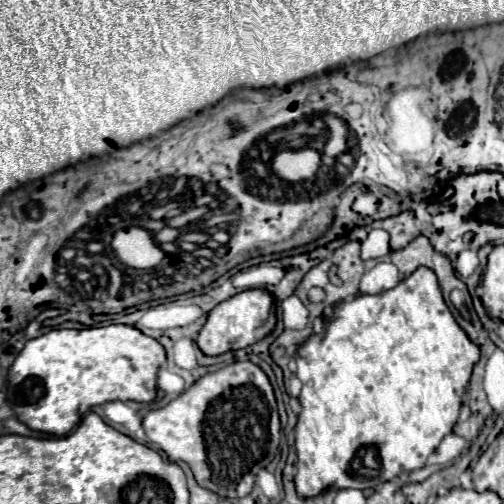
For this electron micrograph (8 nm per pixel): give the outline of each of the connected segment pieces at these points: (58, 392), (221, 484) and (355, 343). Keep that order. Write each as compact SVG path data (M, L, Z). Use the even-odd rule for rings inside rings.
M108 325L108 327L86 327L86 329L52 329L36 339L30 339L18 353L16 361L8 371L6 399L14 409L16 417L34 431L50 433L56 437L68 435L82 419L84 413L94 405L108 401L138 401L152 403L158 395L156 375L166 363L166 349L140 329L130 325Z
M240 361L216 373L204 375L166 407L146 413L146 417L142 419L142 427L148 441L158 445L158 449L162 449L170 461L184 461L190 465L200 487L228 499L246 497L252 491L258 471L276 457L280 443L280 417L276 409L274 389L266 373L252 361ZM204 435L214 435L214 457L208 453Z
M418 267L410 277L406 277L404 281L400 281L394 289L384 291L380 295L358 295L354 299L342 301L340 307L334 307L332 319L326 323L326 333L324 337L312 335L302 347L300 347L300 357L298 357L298 369L296 375L302 381L302 391L298 395L300 403L302 403L302 413L298 415L298 425L296 425L296 453L298 453L298 463L296 463L296 493L302 499L308 497L316 497L320 493L324 493L326 489L374 489L380 483L392 481L396 477L400 477L404 471L416 471L422 469L428 461L428 457L438 449L440 441L452 433L452 427L456 425L460 407L462 407L462 395L466 393L466 385L470 381L472 369L480 359L480 349L468 339L466 331L456 323L456 319L452 317L448 305L444 303L442 291L438 287L438 279L434 275L434 271L430 271L428 267Z

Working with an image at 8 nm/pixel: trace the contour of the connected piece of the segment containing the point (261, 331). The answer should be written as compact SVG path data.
M246 289L236 293L234 297L218 303L210 315L202 331L198 333L198 347L204 355L222 355L228 351L244 349L252 343L264 339L276 327L276 307L274 297L266 289Z

